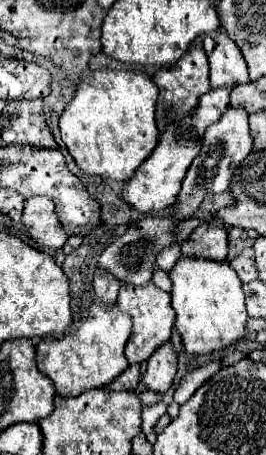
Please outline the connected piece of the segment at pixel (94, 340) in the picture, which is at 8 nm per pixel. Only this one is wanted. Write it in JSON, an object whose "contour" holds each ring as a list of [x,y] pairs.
{"contour":[[[86,291],[80,297],[80,327],[62,339],[44,337],[36,347],[38,371],[50,377],[60,395],[80,395],[84,389],[104,387],[116,379],[126,367],[124,347],[130,337],[132,319],[120,311],[116,303],[104,305],[94,291]]]}

